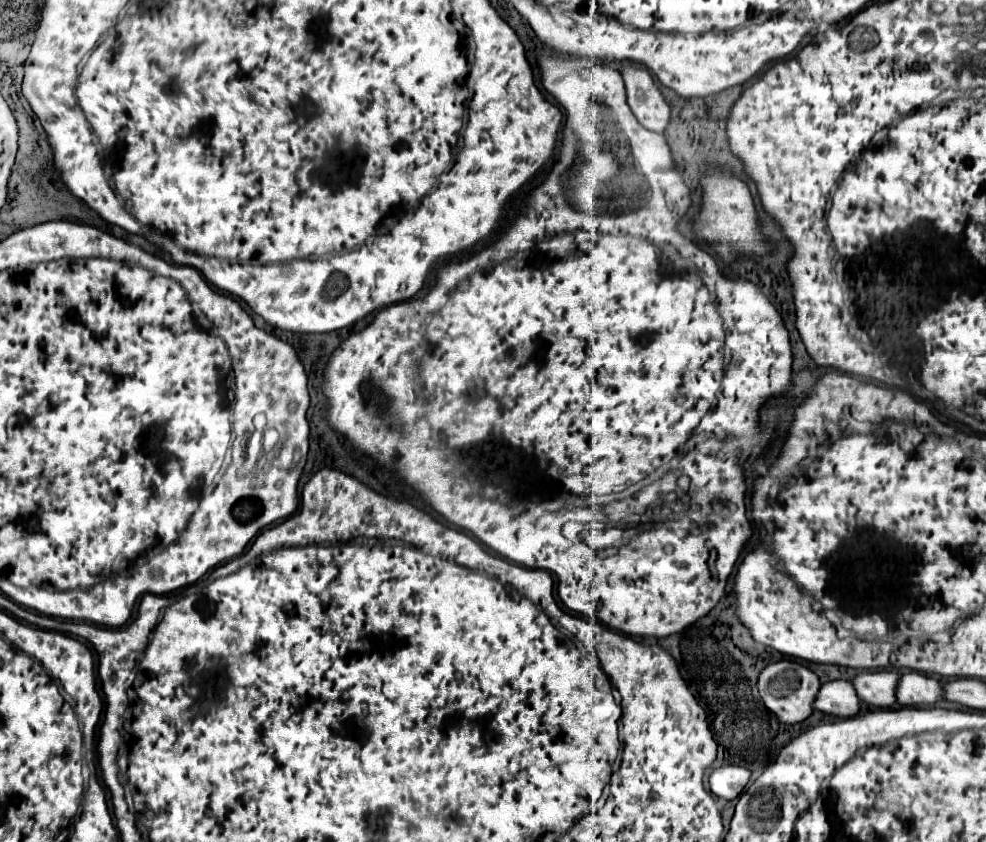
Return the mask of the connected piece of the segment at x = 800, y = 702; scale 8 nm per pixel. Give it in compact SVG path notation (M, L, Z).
M781 660L763 668L763 672L759 674L757 686L759 686L763 704L777 716L781 724L799 724L813 714L813 702L817 698L821 682L817 674L811 672L807 666L791 660Z

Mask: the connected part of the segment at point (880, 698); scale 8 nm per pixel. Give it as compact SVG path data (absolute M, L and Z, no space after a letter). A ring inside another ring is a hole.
M879 670L879 672L861 672L851 682L859 698L875 708L889 708L897 702L895 684L899 682L899 672Z

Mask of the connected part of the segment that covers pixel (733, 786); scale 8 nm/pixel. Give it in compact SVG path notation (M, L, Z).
M741 766L717 768L717 770L713 770L713 774L709 778L711 792L719 798L733 800L743 792L749 778L751 778L751 772L747 768L741 768Z

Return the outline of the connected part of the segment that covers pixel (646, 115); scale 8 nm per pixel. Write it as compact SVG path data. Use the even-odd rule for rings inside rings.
M629 66L621 70L621 76L627 90L627 104L639 124L651 132L663 134L671 118L671 108L655 86L651 74L645 68Z

